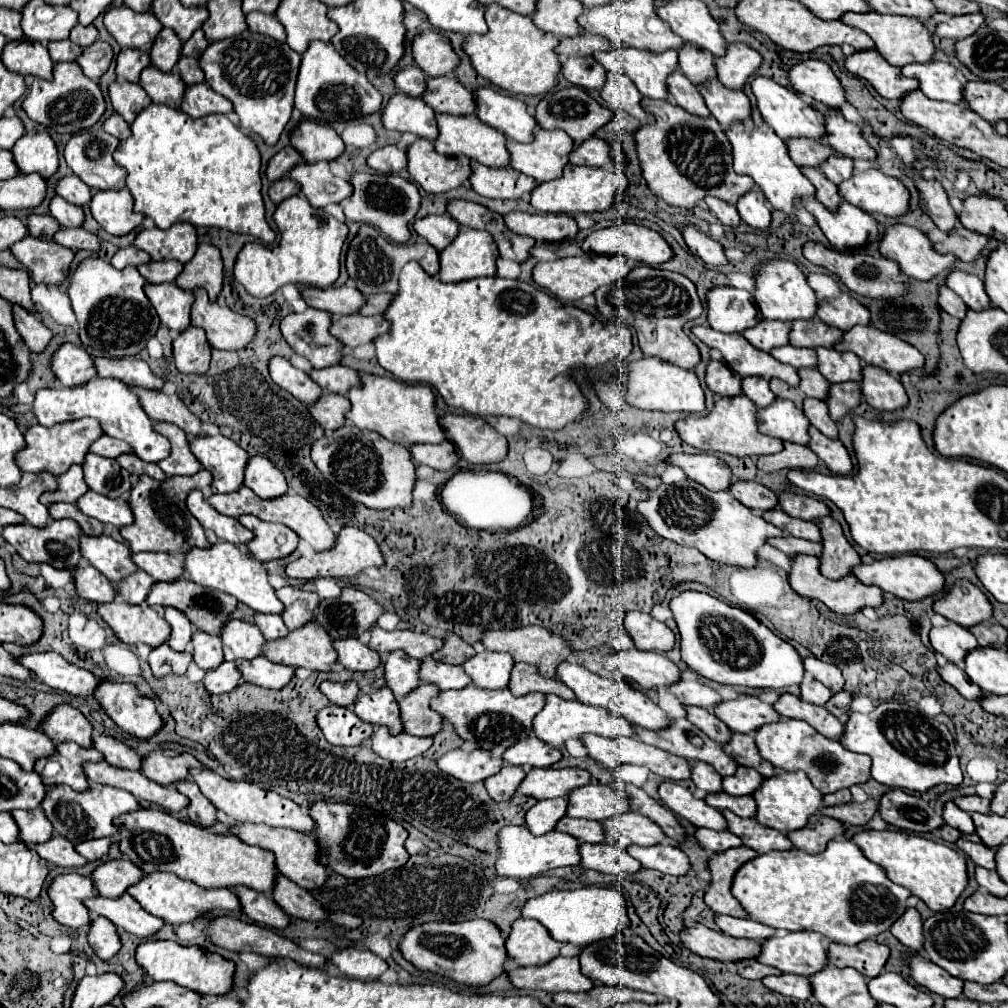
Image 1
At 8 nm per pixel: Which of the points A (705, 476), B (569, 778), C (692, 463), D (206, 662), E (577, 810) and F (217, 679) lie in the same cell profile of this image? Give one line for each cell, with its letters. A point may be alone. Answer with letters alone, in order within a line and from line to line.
A C
B
D
E
F

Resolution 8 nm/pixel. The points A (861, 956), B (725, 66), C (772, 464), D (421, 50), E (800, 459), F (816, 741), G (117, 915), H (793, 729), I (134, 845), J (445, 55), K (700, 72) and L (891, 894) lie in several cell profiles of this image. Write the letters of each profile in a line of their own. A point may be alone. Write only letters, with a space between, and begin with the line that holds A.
A
B
C E
D J
F H
G
I
K
L

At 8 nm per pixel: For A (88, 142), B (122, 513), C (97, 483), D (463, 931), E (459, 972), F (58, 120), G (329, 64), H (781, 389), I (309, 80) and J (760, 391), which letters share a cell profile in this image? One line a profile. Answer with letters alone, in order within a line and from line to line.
A
B
C
D E
F
G I
H
J

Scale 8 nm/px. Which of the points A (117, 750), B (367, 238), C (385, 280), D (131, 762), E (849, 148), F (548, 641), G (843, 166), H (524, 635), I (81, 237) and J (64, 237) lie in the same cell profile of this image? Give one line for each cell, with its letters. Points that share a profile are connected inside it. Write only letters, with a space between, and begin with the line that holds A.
A D
B C
E
F H
G
I J

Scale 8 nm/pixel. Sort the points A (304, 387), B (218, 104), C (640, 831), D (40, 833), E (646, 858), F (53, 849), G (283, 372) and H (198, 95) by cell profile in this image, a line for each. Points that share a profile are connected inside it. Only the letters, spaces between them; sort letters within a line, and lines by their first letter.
A G
B H
C
D
E
F

